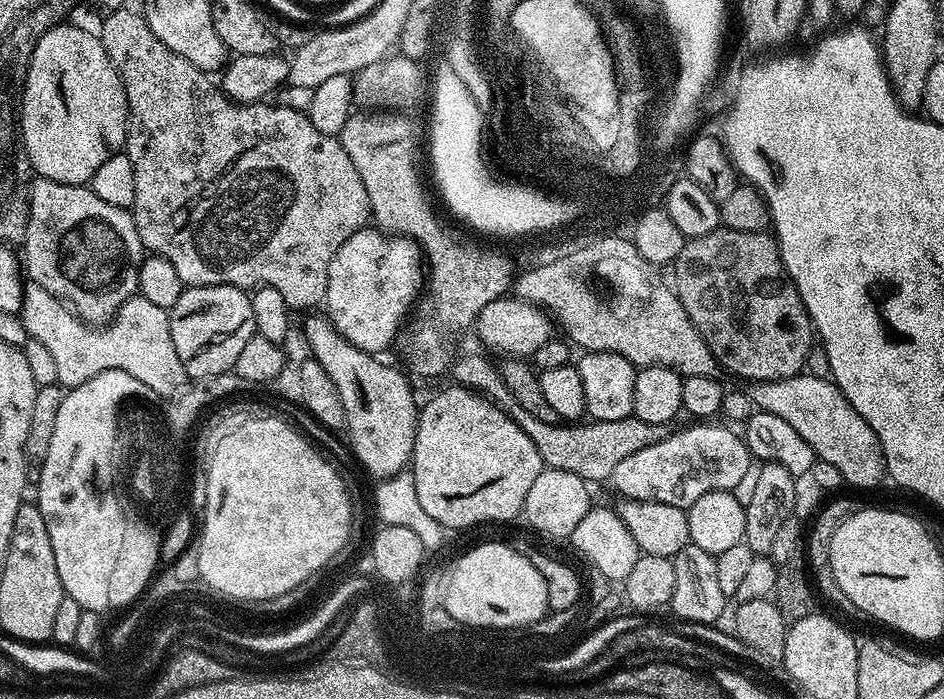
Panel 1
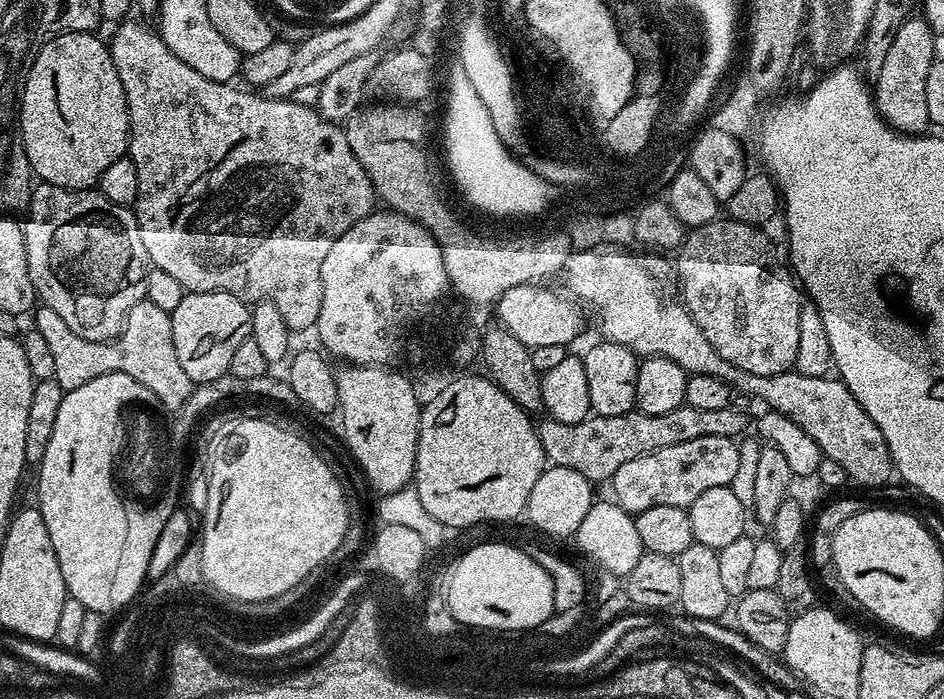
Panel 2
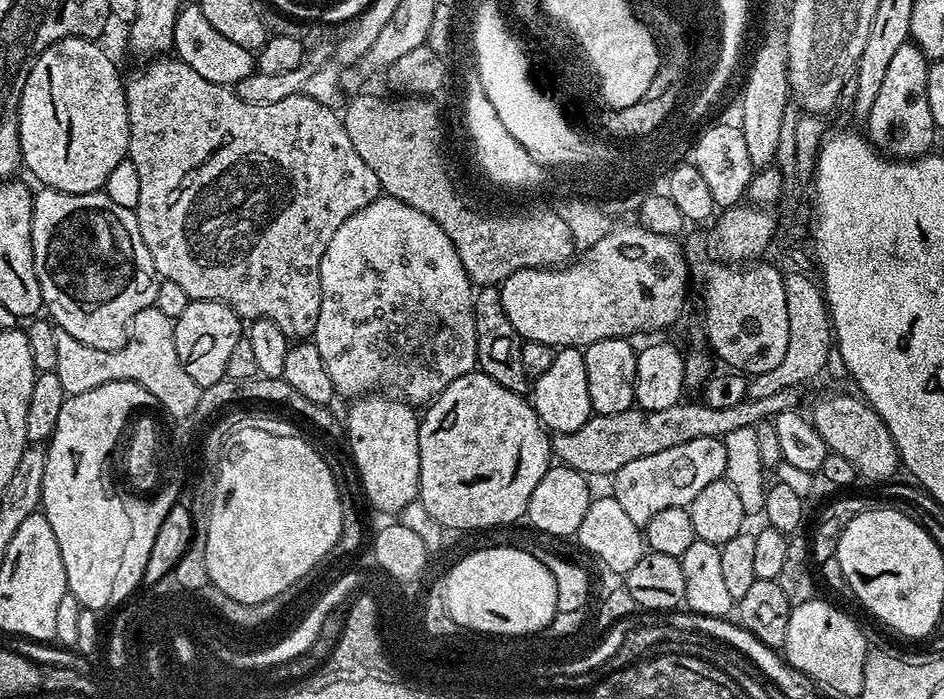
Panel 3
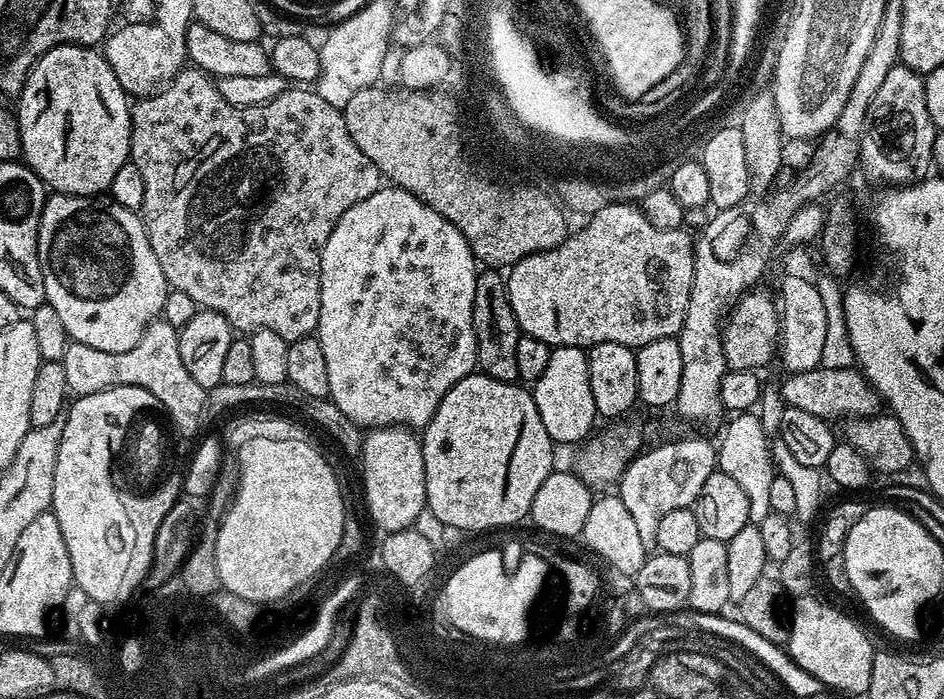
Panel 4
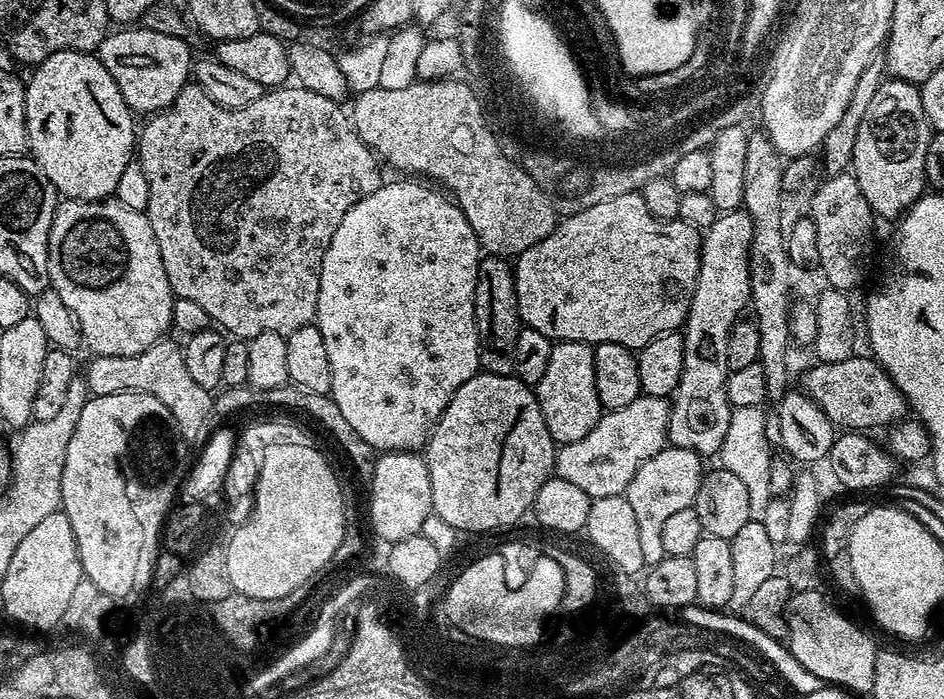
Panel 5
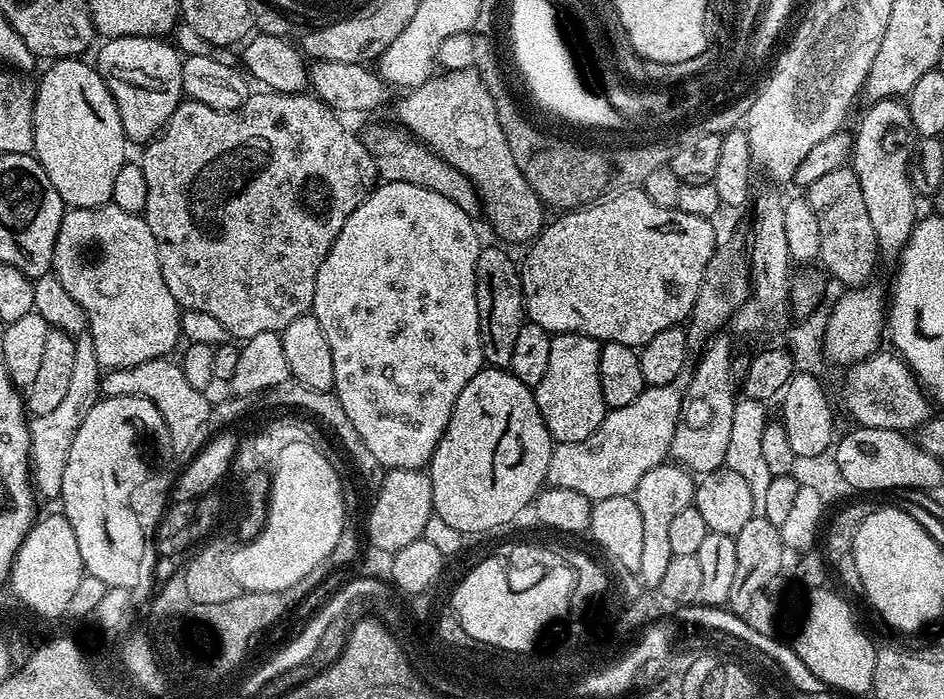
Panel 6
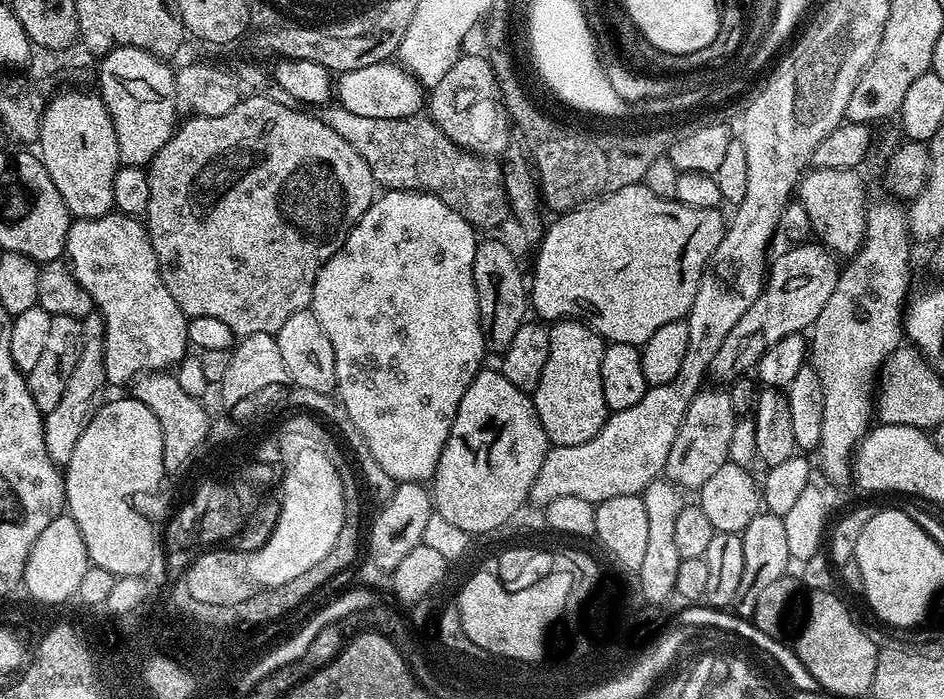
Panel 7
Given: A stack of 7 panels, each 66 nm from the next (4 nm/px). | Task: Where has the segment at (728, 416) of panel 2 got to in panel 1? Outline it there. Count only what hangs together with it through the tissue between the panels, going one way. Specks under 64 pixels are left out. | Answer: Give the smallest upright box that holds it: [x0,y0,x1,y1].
[450,356,670,482]

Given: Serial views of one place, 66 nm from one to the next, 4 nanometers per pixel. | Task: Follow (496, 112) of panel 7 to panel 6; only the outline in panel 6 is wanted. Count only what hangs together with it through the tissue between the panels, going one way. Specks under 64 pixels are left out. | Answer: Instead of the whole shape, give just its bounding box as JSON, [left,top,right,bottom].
[396,67,546,245]

